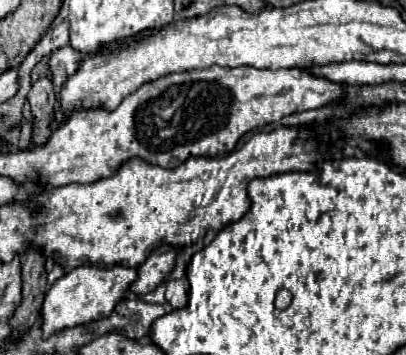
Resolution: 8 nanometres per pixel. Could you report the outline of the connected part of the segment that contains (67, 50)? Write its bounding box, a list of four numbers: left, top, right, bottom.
[50,46,90,92]

